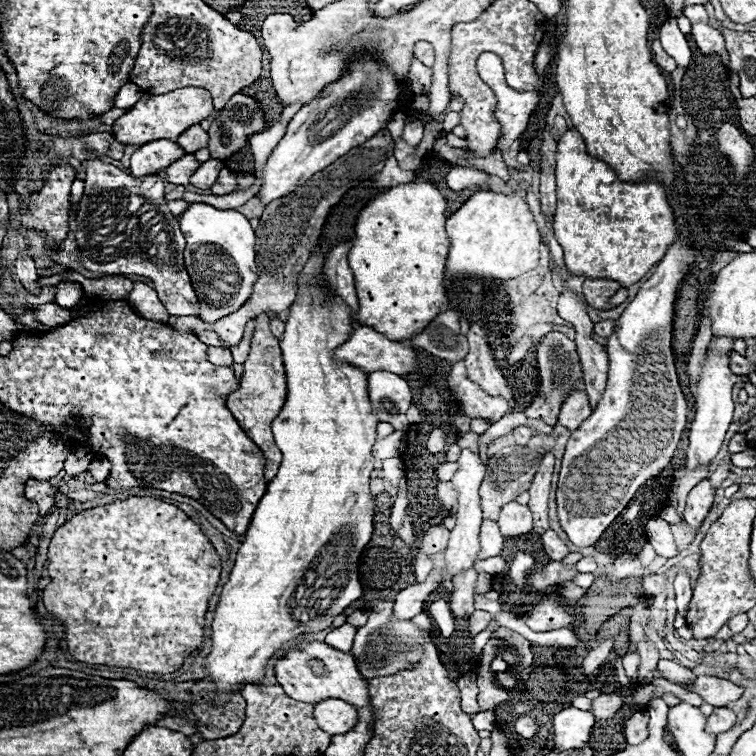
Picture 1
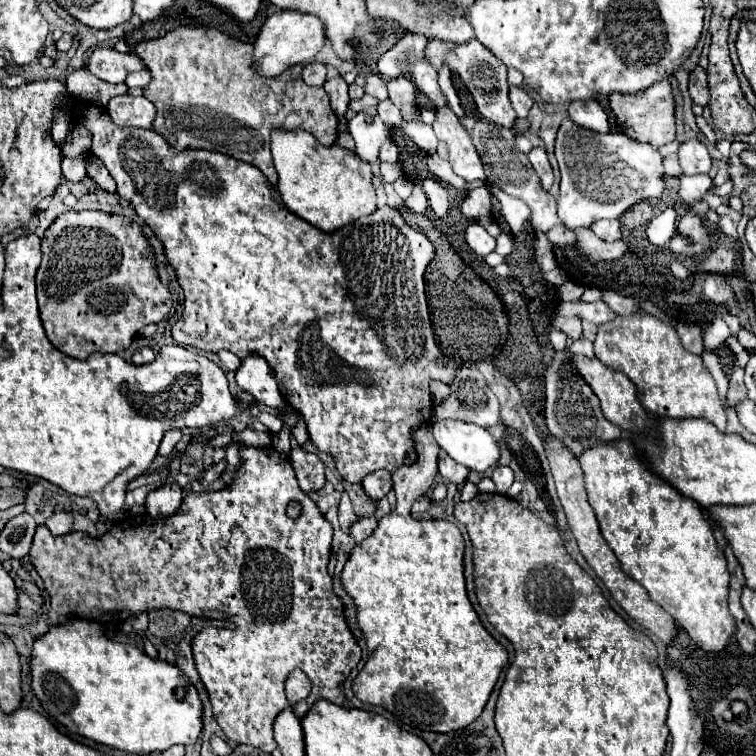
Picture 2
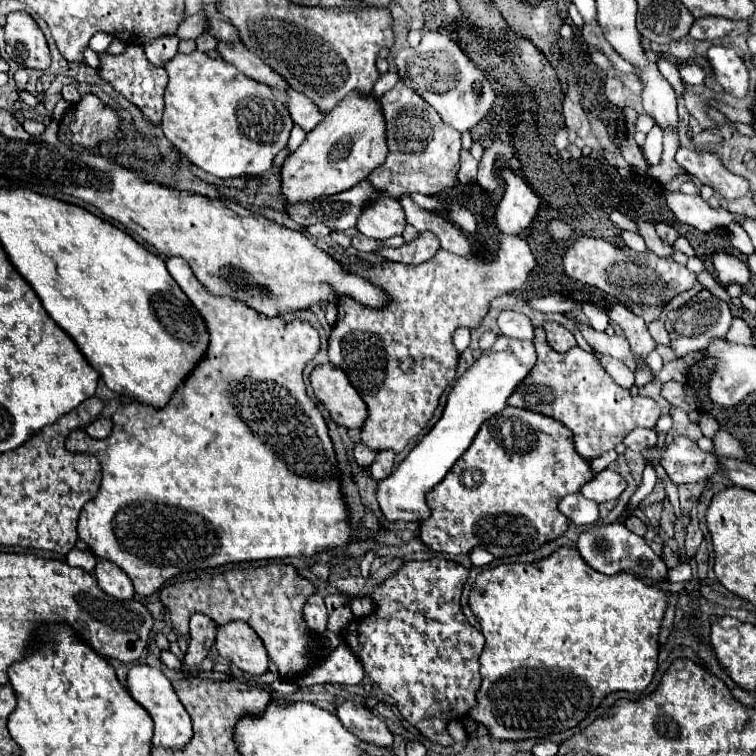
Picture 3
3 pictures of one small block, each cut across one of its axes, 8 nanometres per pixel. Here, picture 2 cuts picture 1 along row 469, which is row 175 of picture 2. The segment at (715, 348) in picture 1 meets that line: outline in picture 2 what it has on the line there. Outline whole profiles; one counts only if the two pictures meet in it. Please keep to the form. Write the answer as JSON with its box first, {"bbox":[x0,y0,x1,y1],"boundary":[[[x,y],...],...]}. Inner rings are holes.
{"bbox":[680,140,712,176],"boundary":[[[686,140],[680,150],[680,166],[684,174],[694,176],[694,174],[708,174],[712,168],[712,158],[708,154],[708,148],[700,140]]]}

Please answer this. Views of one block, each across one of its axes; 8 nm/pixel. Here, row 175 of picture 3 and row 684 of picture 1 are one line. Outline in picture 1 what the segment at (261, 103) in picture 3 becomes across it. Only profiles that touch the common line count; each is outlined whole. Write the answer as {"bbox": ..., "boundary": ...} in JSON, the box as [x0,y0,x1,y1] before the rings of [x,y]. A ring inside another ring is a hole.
{"bbox":[202,246,378,708],"boundary":[[[316,246],[304,266],[298,280],[296,304],[288,312],[286,332],[280,340],[288,378],[288,398],[282,412],[272,422],[272,432],[282,450],[282,462],[278,474],[256,506],[238,548],[230,578],[224,584],[220,602],[214,610],[212,648],[202,664],[214,684],[214,708],[230,702],[236,688],[258,684],[266,676],[268,660],[280,646],[298,636],[328,628],[344,608],[362,596],[362,584],[356,570],[360,552],[372,536],[374,496],[370,494],[370,472],[374,468],[372,446],[376,442],[378,420],[374,420],[368,402],[368,374],[354,366],[334,362],[332,358],[334,348],[352,334],[356,324],[350,320],[346,304],[342,304],[338,296],[330,298],[326,288],[322,288],[318,268],[326,254],[326,246]]]}

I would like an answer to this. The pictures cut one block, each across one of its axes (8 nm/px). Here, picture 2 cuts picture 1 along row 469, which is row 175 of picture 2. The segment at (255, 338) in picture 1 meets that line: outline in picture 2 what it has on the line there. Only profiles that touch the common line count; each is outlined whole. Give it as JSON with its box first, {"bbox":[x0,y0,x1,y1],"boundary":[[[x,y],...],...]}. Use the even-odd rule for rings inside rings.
{"bbox":[136,26,338,186],"boundary":[[[182,26],[168,32],[162,38],[140,42],[136,54],[144,60],[146,68],[152,74],[152,82],[144,88],[144,96],[158,108],[154,130],[170,142],[174,150],[184,148],[202,148],[220,154],[228,154],[236,160],[246,160],[248,164],[260,168],[268,182],[276,186],[278,174],[270,154],[270,134],[274,130],[304,130],[316,136],[322,146],[336,144],[338,138],[338,118],[330,108],[328,94],[324,88],[306,86],[302,80],[302,66],[292,66],[278,78],[264,80],[254,76],[250,70],[252,44],[238,42],[216,28],[190,28]]]}

